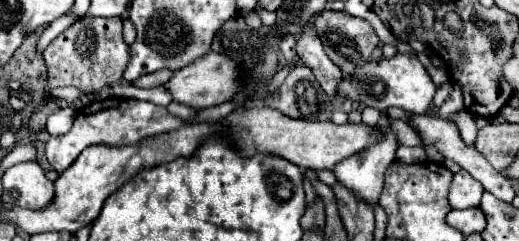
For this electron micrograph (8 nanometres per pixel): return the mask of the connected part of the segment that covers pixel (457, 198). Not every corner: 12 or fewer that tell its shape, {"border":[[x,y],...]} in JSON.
{"border":[[468,172],[452,178],[448,200],[458,210],[480,204],[484,186]]}

